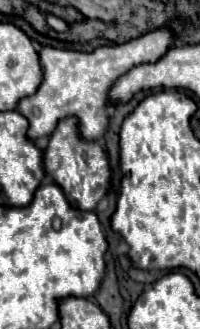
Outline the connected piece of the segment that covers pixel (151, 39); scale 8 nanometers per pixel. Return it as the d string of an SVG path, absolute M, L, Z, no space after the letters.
M160 28L140 38L134 38L126 44L100 46L90 54L50 46L42 48L38 52L42 66L42 84L32 96L26 96L18 102L18 112L30 122L28 138L30 140L48 138L60 120L74 116L78 118L78 136L82 140L98 140L108 126L106 108L110 86L130 68L144 62L156 62L168 50L170 44L172 44L170 30Z

